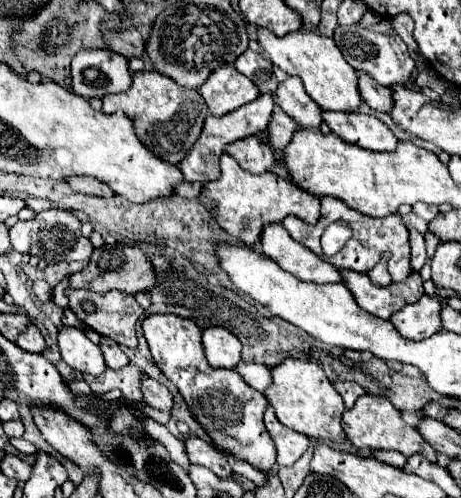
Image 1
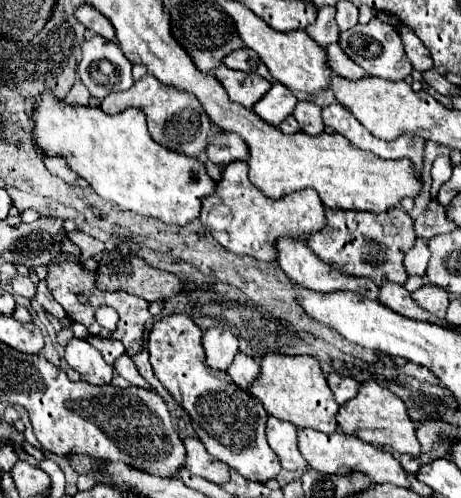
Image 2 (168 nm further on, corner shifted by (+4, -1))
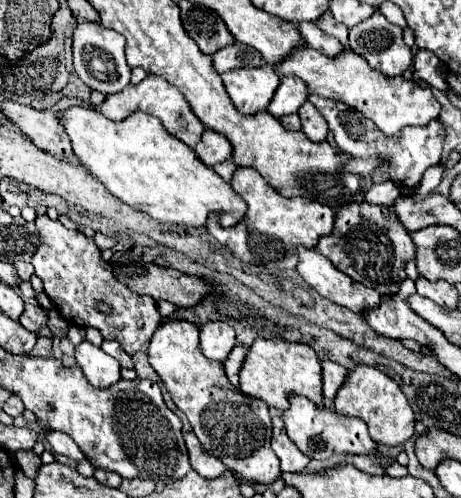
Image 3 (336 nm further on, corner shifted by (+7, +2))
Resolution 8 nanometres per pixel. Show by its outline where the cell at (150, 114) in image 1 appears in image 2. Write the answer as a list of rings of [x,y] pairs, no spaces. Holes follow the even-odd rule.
[[[145,74],[129,90],[119,92],[119,94],[111,94],[111,96],[101,100],[101,110],[107,114],[123,112],[129,106],[139,108],[147,116],[149,136],[161,146],[165,146],[165,122],[167,122],[167,150],[197,158],[207,148],[213,126],[211,126],[209,116],[205,114],[205,110],[201,108],[199,100],[195,96],[191,96],[191,94],[187,94],[175,86],[167,86],[167,84],[159,82],[151,74]]]

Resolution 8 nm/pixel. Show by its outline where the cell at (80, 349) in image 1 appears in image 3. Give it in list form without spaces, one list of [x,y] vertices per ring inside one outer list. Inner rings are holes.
[[[90,341],[80,343],[74,357],[92,387],[104,389],[120,381],[120,363]]]

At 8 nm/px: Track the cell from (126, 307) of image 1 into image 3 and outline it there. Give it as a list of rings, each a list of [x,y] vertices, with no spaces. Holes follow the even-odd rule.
[[[42,215],[36,219],[36,229],[40,237],[40,247],[32,257],[35,274],[44,281],[44,291],[60,315],[80,327],[94,327],[104,339],[120,341],[126,353],[134,355],[144,343],[150,341],[156,327],[162,323],[158,305],[148,295],[136,295],[124,283],[116,281],[112,265],[102,259],[102,251],[96,247],[92,237],[80,231],[66,229],[58,219]],[[98,303],[108,303],[112,307],[110,315],[98,311]]]

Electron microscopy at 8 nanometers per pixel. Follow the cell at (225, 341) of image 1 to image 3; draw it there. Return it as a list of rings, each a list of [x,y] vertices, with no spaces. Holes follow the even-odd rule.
[[[212,321],[200,327],[200,349],[208,359],[224,361],[234,345],[234,329],[228,323]]]

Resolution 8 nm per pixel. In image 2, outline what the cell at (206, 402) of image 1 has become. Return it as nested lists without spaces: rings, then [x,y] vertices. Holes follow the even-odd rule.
[[[171,314],[157,320],[149,332],[147,348],[155,376],[175,400],[181,400],[197,438],[211,456],[231,466],[247,480],[265,482],[279,474],[279,458],[265,440],[267,412],[263,404],[259,404],[247,390],[237,388],[227,372],[213,370],[205,364],[201,330],[187,314]]]

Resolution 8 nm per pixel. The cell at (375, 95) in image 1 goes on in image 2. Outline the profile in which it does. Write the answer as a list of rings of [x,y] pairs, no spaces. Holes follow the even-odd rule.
[[[331,44],[325,48],[327,50],[327,58],[331,64],[331,70],[347,80],[361,80],[361,76],[365,76],[363,68],[359,68],[353,60],[347,60],[347,54],[339,48],[339,44]]]

